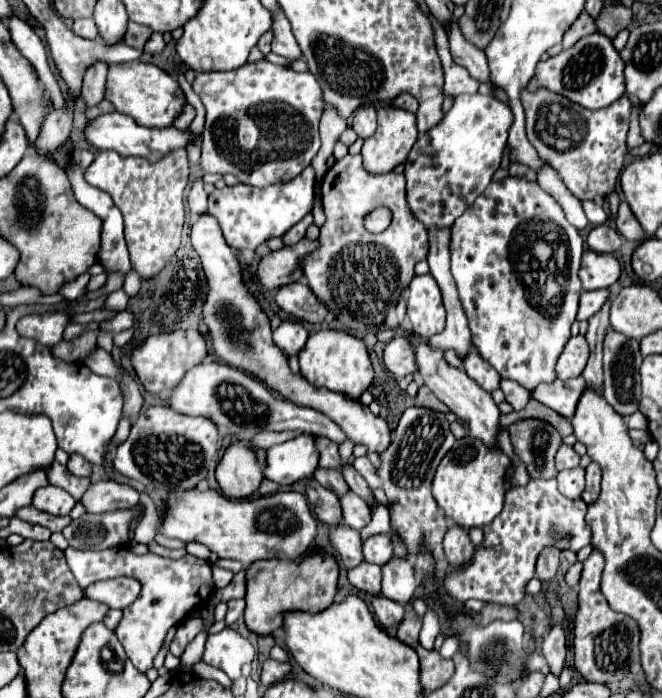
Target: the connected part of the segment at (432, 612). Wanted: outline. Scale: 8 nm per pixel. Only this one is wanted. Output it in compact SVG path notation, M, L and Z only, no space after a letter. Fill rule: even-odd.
M429 606L425 616L423 616L423 628L419 632L419 644L427 650L433 650L433 642L437 638L437 634L441 632L441 618L439 618L439 612Z

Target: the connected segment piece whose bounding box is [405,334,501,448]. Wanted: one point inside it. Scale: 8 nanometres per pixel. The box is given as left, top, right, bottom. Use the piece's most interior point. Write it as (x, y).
(467, 400)

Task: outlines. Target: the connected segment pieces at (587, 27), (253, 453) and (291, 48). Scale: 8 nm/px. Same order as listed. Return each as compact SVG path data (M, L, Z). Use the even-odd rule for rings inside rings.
M583 10L583 14L577 18L577 22L565 32L565 36L563 36L563 48L565 48L565 50L571 48L577 40L581 40L583 36L593 34L595 30L597 30L597 26L595 26L595 18L589 16L589 14Z
M245 442L231 444L215 470L223 496L227 498L251 496L263 480L263 466L265 466L265 450L251 448Z
M281 6L273 14L273 42L271 42L271 50L275 54L281 54L281 56L287 56L287 58L293 58L293 60L297 60L301 56L299 44L295 42L295 38L291 34L291 24L287 22L287 16L283 14Z

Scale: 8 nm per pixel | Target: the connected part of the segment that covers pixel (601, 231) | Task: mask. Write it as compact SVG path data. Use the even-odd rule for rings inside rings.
M601 224L601 226L595 226L591 230L591 234L587 238L587 244L595 252L615 254L619 250L619 246L621 246L621 236L611 224Z

